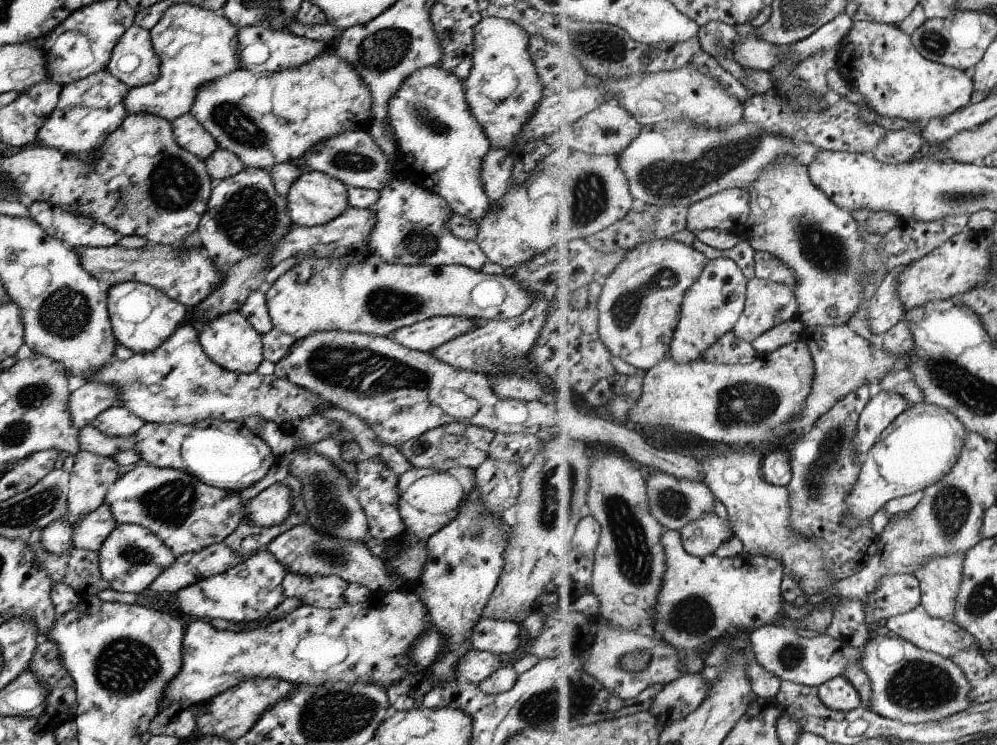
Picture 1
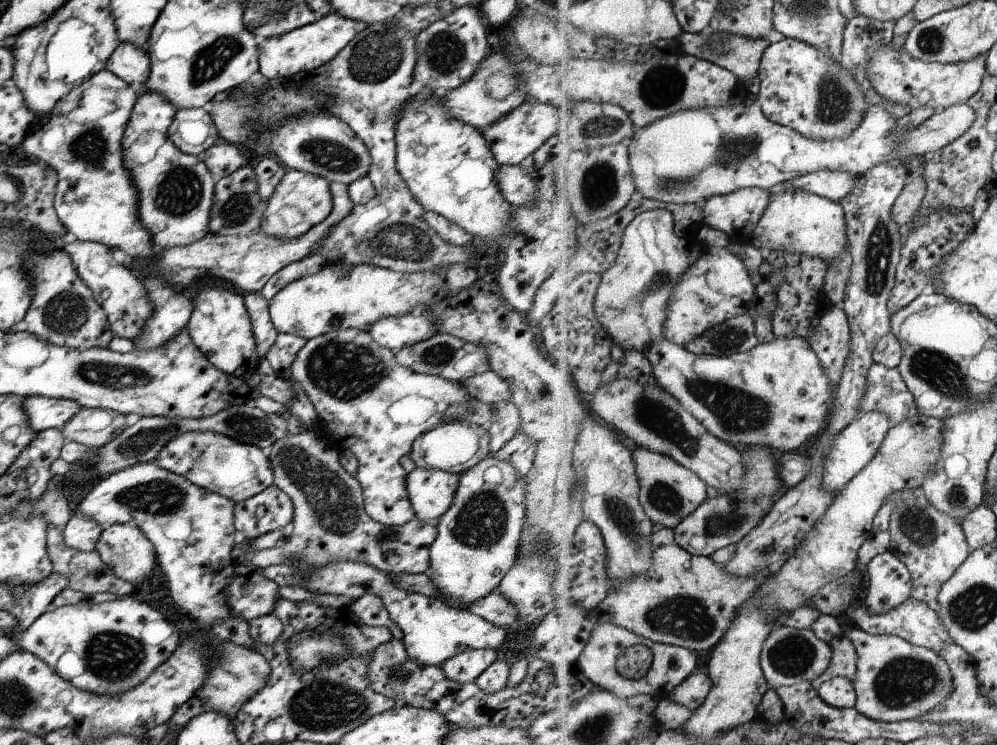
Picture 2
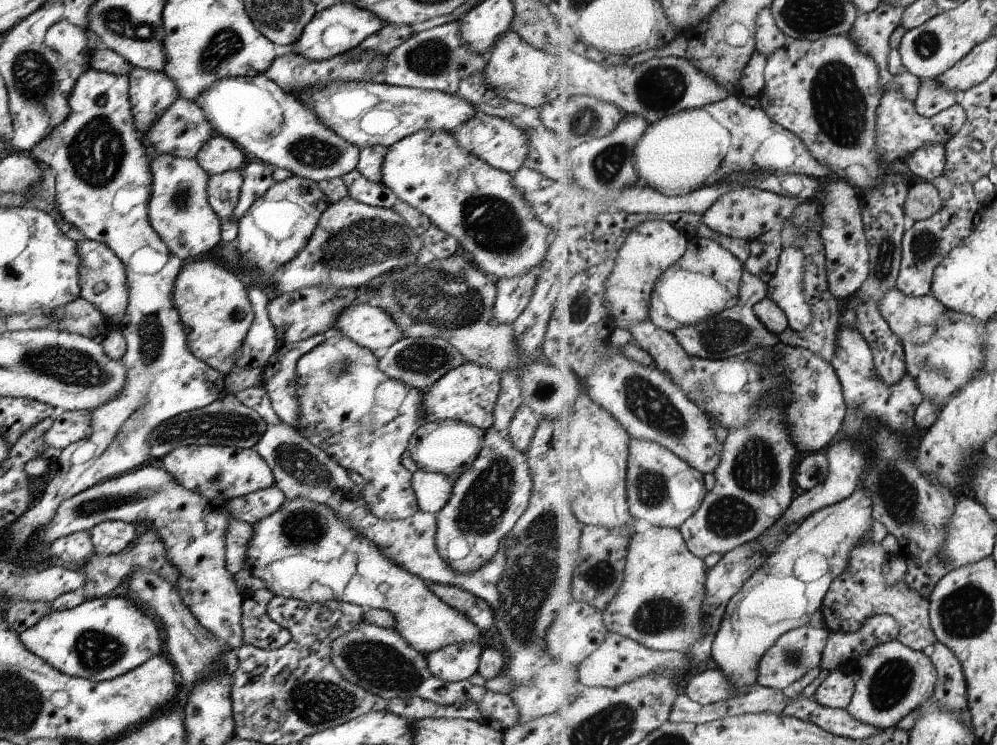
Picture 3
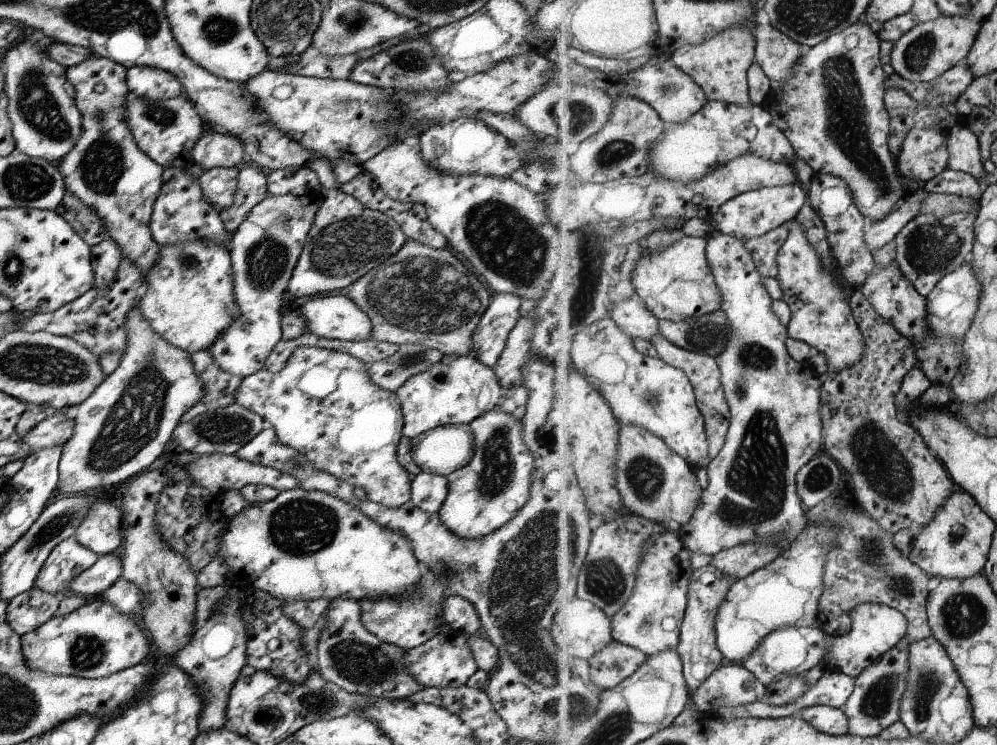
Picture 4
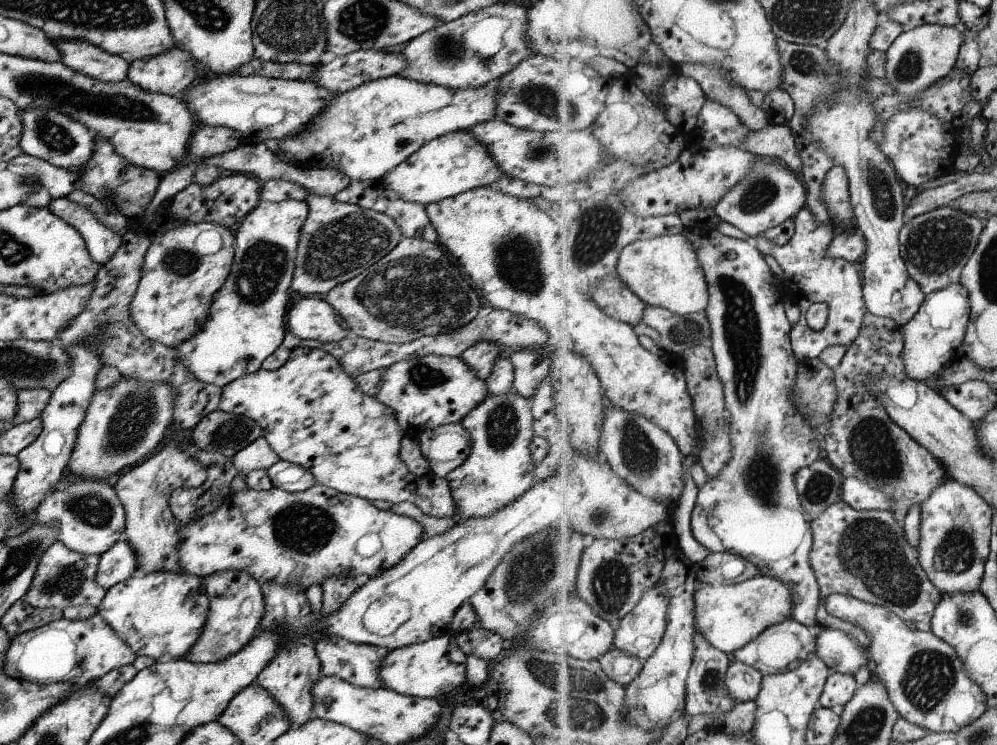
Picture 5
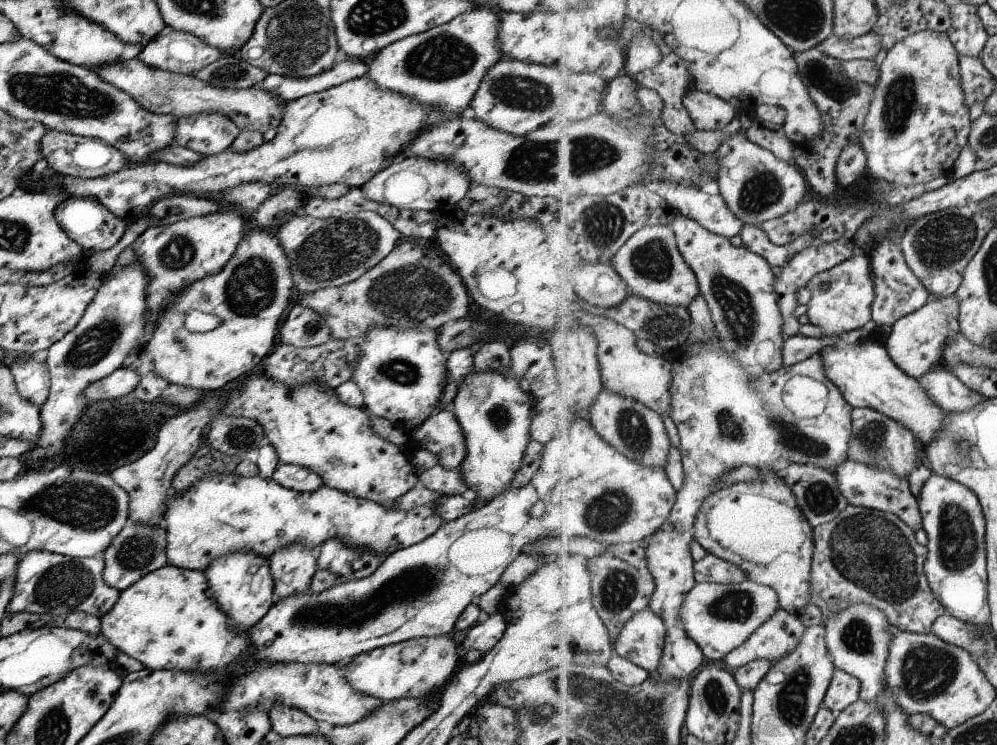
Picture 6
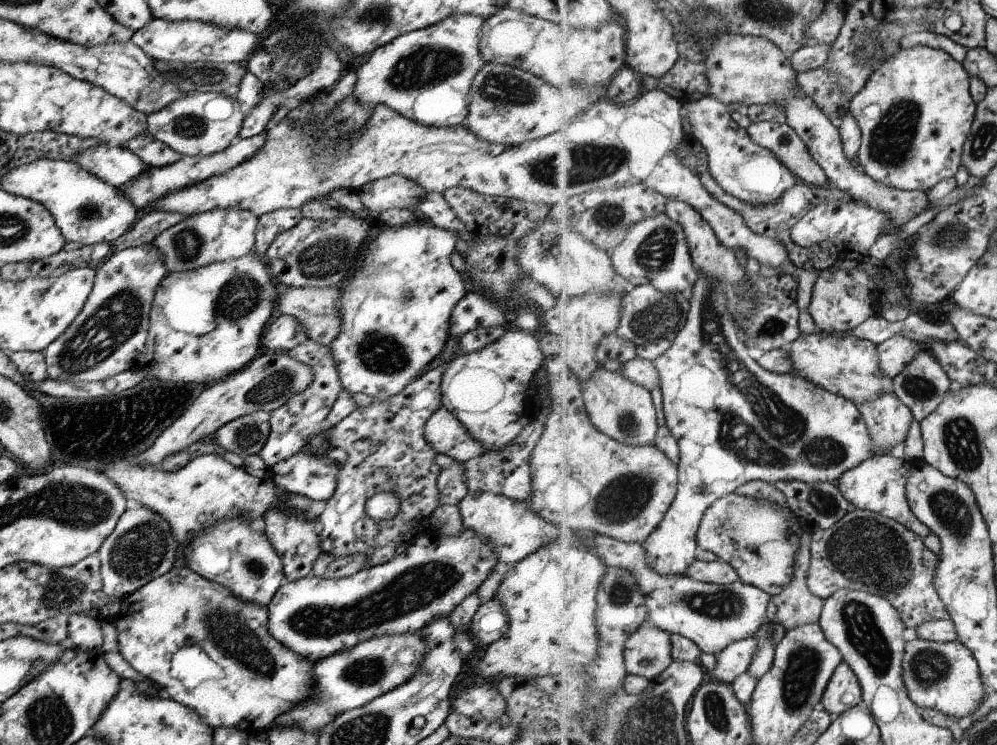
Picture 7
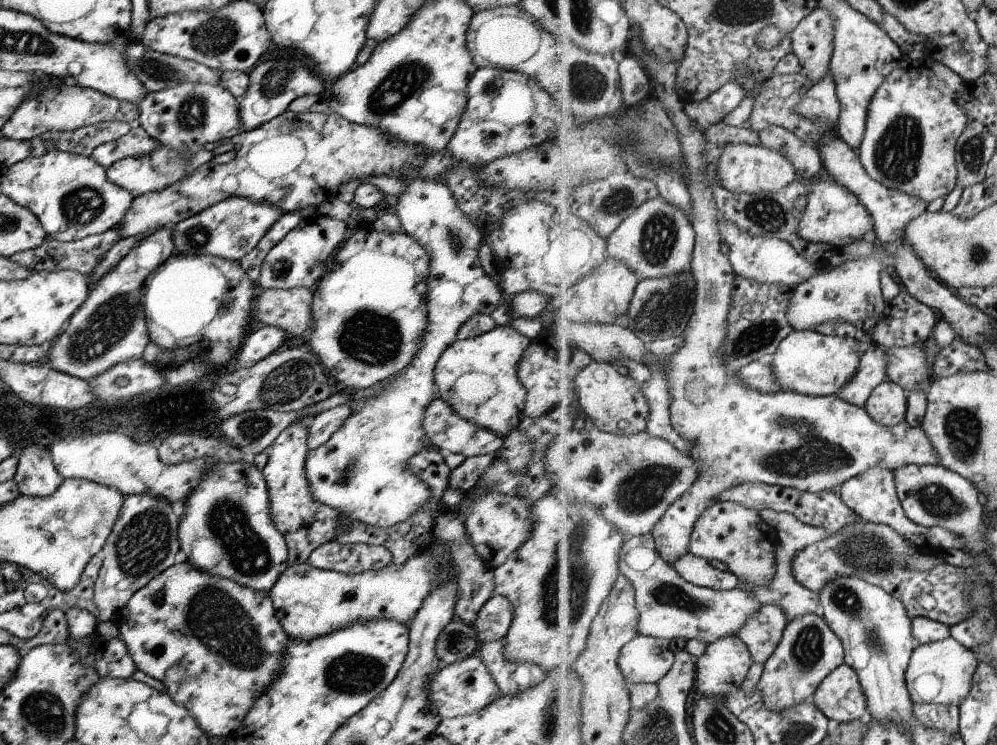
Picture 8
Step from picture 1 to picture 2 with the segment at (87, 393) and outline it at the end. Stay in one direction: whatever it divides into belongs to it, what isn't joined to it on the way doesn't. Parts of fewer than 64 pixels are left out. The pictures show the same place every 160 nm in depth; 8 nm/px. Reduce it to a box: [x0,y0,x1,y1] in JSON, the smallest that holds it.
[24,395,80,432]

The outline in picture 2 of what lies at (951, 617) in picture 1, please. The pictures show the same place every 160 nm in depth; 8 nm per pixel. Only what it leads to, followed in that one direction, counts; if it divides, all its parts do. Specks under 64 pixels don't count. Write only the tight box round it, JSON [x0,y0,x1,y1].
[887,488,972,610]

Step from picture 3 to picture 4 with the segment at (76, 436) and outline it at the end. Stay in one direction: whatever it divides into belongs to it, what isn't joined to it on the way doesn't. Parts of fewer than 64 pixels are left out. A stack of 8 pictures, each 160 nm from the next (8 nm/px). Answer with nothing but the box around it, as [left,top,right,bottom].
[24,408,75,451]

